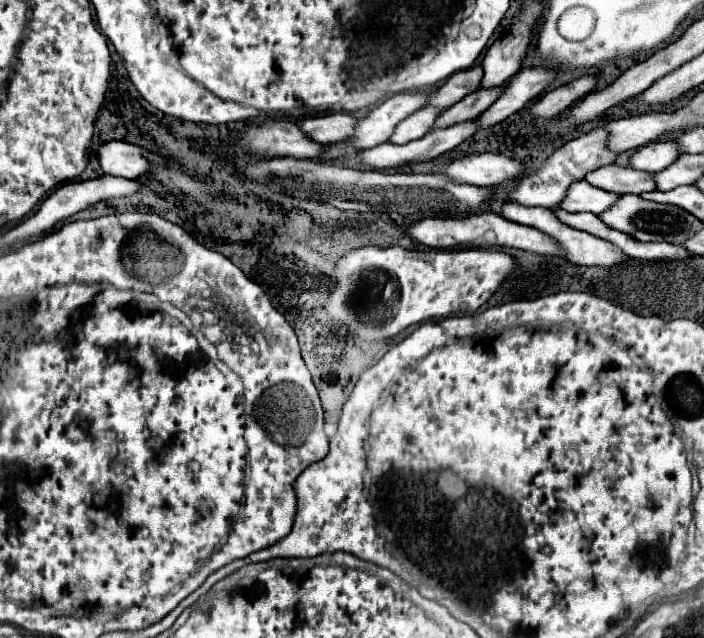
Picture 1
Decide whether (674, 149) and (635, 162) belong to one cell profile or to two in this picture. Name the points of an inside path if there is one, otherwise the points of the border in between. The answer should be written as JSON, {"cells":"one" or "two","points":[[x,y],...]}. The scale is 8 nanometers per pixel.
{"cells":"one","points":[[655,162]]}

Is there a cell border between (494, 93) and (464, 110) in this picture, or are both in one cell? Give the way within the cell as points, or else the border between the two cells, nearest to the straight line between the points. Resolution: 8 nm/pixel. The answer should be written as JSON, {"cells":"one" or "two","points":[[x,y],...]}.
{"cells":"one","points":[[469,111]]}

